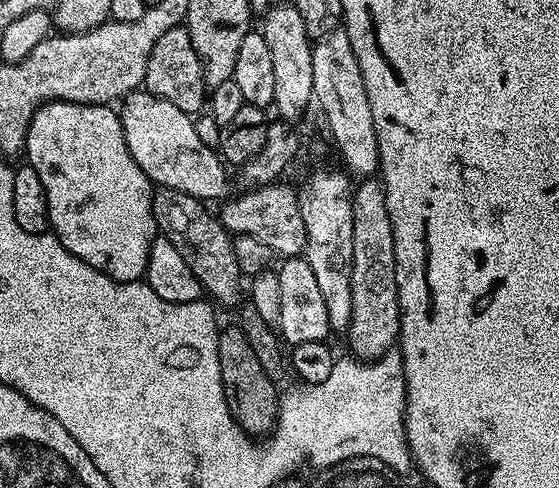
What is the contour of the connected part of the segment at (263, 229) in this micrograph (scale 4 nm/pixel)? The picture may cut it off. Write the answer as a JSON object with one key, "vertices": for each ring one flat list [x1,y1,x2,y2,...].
{"vertices":[[273,183,263,187,254,187,243,195,239,201,227,200,220,213,222,226,227,233,252,235,252,239,260,239,269,247,271,254,279,258,296,257,306,252,306,232,304,231,304,215,300,215,298,194,292,188]]}

